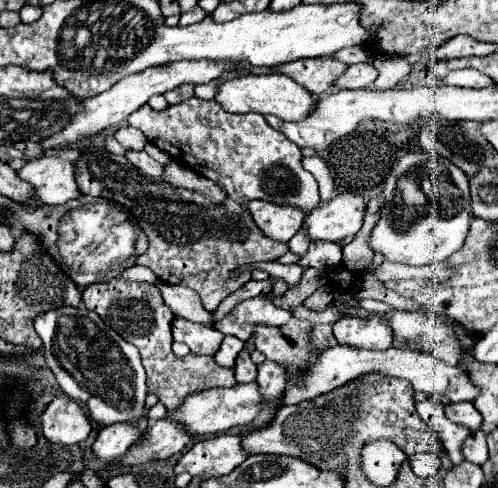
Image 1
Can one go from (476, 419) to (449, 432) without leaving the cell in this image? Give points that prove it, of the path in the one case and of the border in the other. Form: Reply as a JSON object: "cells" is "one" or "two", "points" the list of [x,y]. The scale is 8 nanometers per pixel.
{"cells":"two","points":[[442,405],[446,418],[449,418],[452,422],[455,422],[456,424],[463,424],[464,426],[467,426],[471,430],[471,433]]}

